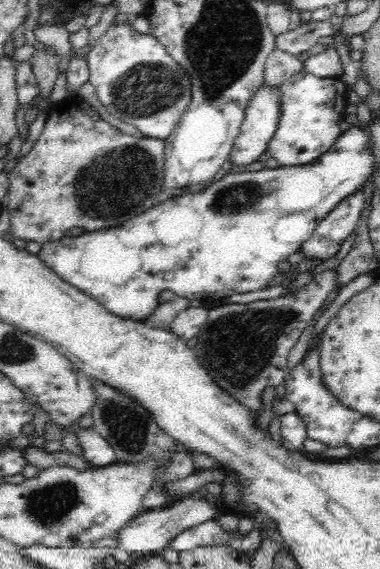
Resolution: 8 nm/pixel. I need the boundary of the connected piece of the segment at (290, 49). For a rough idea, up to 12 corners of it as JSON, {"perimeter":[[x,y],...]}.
{"perimeter":[[330,19],[275,36],[275,48],[296,57],[318,38],[332,39]]}

